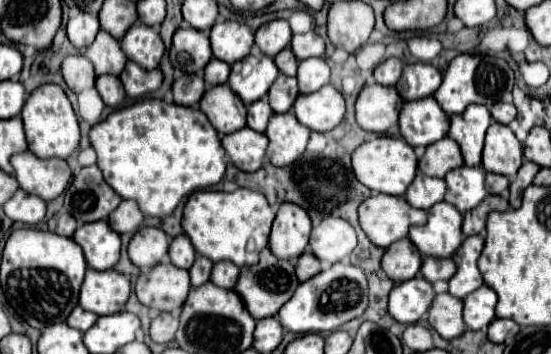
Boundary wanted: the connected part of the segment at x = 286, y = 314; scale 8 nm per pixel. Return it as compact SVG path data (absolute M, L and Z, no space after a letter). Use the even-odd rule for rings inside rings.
M333 264L331 268L299 284L293 298L285 302L285 306L277 314L277 320L285 330L295 334L325 330L333 332L339 330L345 322L361 316L365 308L367 308L367 278L363 270L351 264Z

